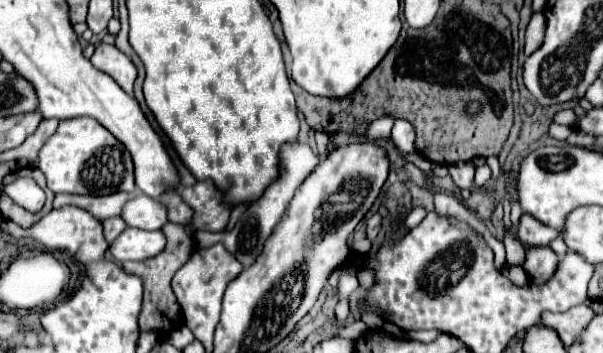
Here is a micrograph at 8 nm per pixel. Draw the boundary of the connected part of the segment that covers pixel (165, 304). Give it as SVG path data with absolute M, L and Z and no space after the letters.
M165 224L163 226L163 234L167 234L167 248L165 252L161 252L159 256L155 256L153 260L145 260L145 262L127 262L123 264L123 270L127 274L133 274L133 276L139 276L143 278L143 308L141 308L141 314L139 314L139 330L141 332L157 332L159 336L165 332L171 332L173 326L163 326L163 316L165 316L165 310L181 310L177 302L173 302L173 292L171 292L171 278L173 274L187 262L191 250L193 250L193 240L189 238L189 234L185 232L183 226L179 224Z

